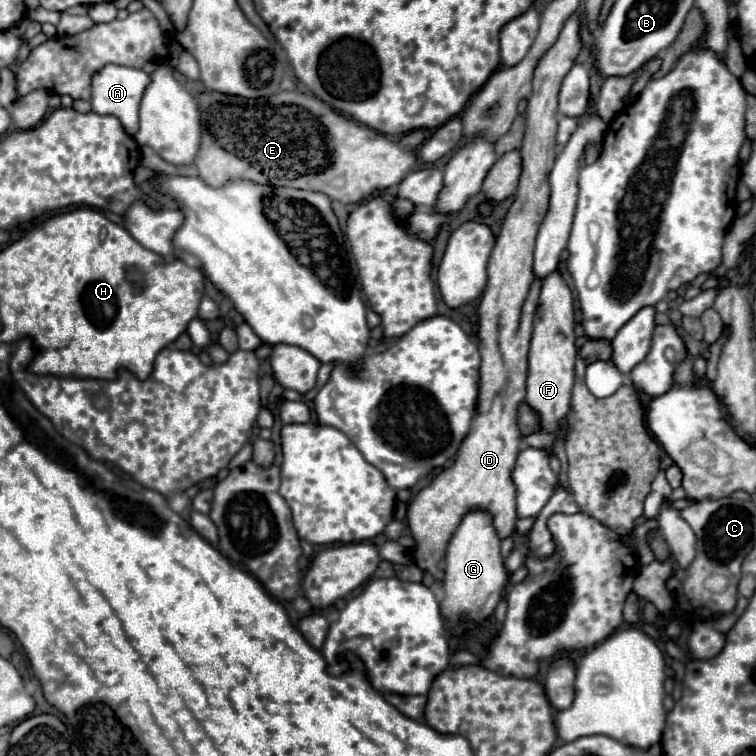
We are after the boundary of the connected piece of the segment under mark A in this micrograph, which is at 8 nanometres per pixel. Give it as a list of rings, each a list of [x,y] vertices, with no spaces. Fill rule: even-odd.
[[[108,64],[104,66],[98,74],[94,74],[92,78],[92,110],[96,114],[110,114],[116,116],[122,126],[126,128],[126,132],[130,136],[134,136],[138,132],[140,126],[140,116],[138,116],[138,108],[140,108],[140,100],[144,96],[144,90],[150,84],[150,74],[146,74],[144,70],[138,68],[128,68],[128,66],[116,66],[116,64]]]

